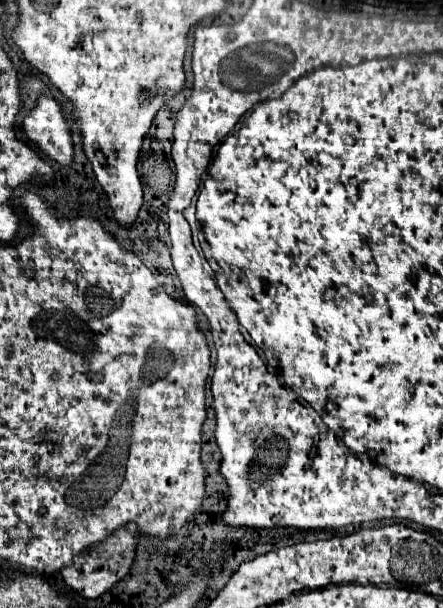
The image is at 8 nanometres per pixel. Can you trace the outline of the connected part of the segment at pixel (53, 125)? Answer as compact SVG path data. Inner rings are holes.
M41 96L37 100L37 106L23 120L23 132L51 160L57 160L63 166L71 166L73 162L71 128L65 122L61 104L55 98Z

